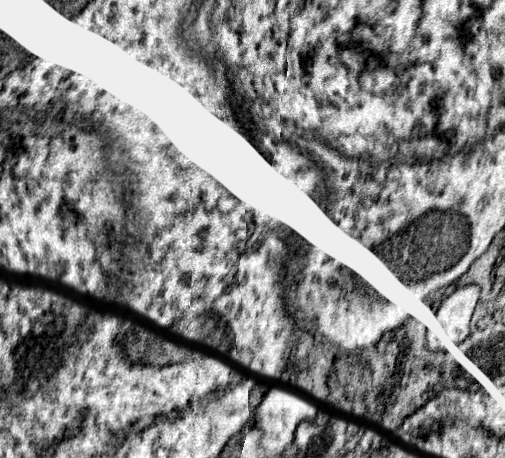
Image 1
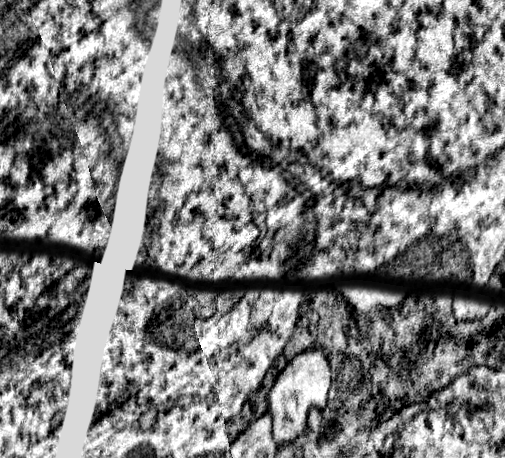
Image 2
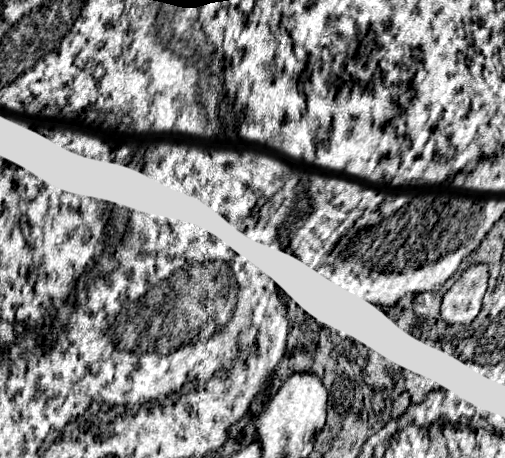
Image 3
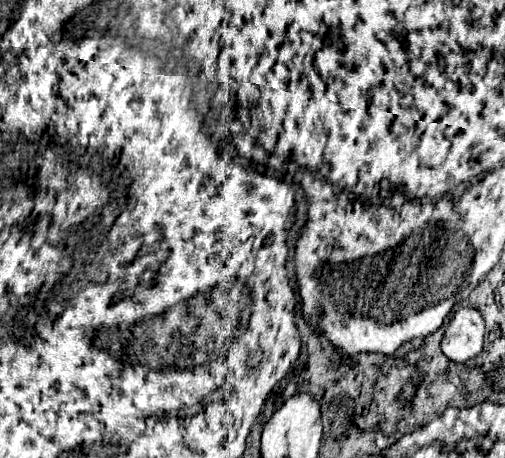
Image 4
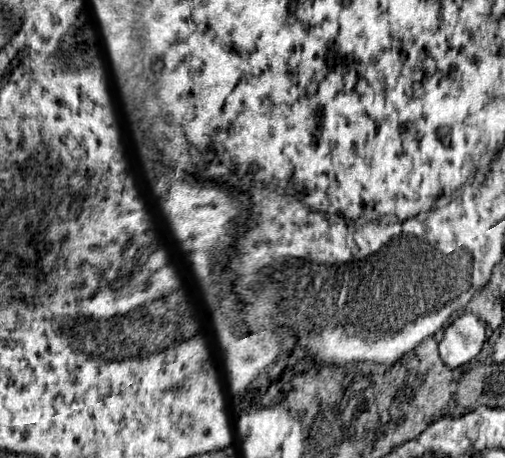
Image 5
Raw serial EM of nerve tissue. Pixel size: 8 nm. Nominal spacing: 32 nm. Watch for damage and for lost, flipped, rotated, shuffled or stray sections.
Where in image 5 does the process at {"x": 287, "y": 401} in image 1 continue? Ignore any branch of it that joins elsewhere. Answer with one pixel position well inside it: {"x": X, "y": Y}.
{"x": 264, "y": 447}

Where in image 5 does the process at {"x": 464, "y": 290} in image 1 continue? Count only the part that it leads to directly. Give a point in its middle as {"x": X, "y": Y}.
{"x": 462, "y": 340}

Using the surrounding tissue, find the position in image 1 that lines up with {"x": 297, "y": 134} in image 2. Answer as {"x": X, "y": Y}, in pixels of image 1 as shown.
{"x": 302, "y": 117}

